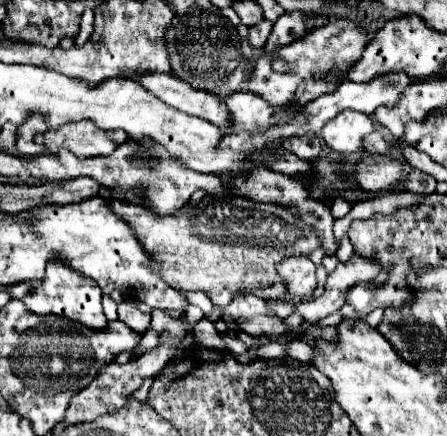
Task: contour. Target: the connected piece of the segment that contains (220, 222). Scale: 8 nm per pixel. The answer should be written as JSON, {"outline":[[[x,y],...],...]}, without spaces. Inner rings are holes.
{"outline":[[[213,197],[199,205],[185,205],[173,215],[157,215],[145,205],[123,201],[111,201],[111,209],[133,227],[145,251],[155,259],[155,271],[169,285],[181,291],[203,291],[213,305],[221,307],[241,293],[283,299],[287,287],[275,269],[277,263],[295,255],[311,255],[319,247],[311,225],[289,213],[289,207],[273,203]]]}

